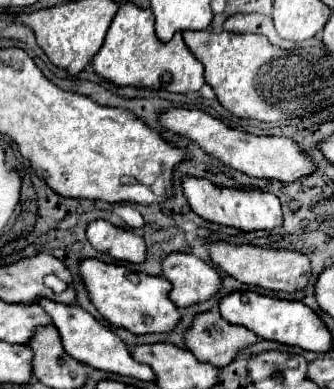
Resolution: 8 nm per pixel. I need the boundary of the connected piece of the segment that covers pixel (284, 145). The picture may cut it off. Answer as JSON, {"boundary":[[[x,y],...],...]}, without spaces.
{"boundary":[[[171,108],[161,114],[161,124],[193,142],[197,142],[205,152],[219,158],[223,164],[255,178],[273,178],[279,182],[295,182],[303,176],[315,172],[313,156],[301,150],[297,140],[287,136],[253,136],[241,130],[233,130],[225,126],[221,120],[213,118],[203,110],[185,110],[185,108]]]}

